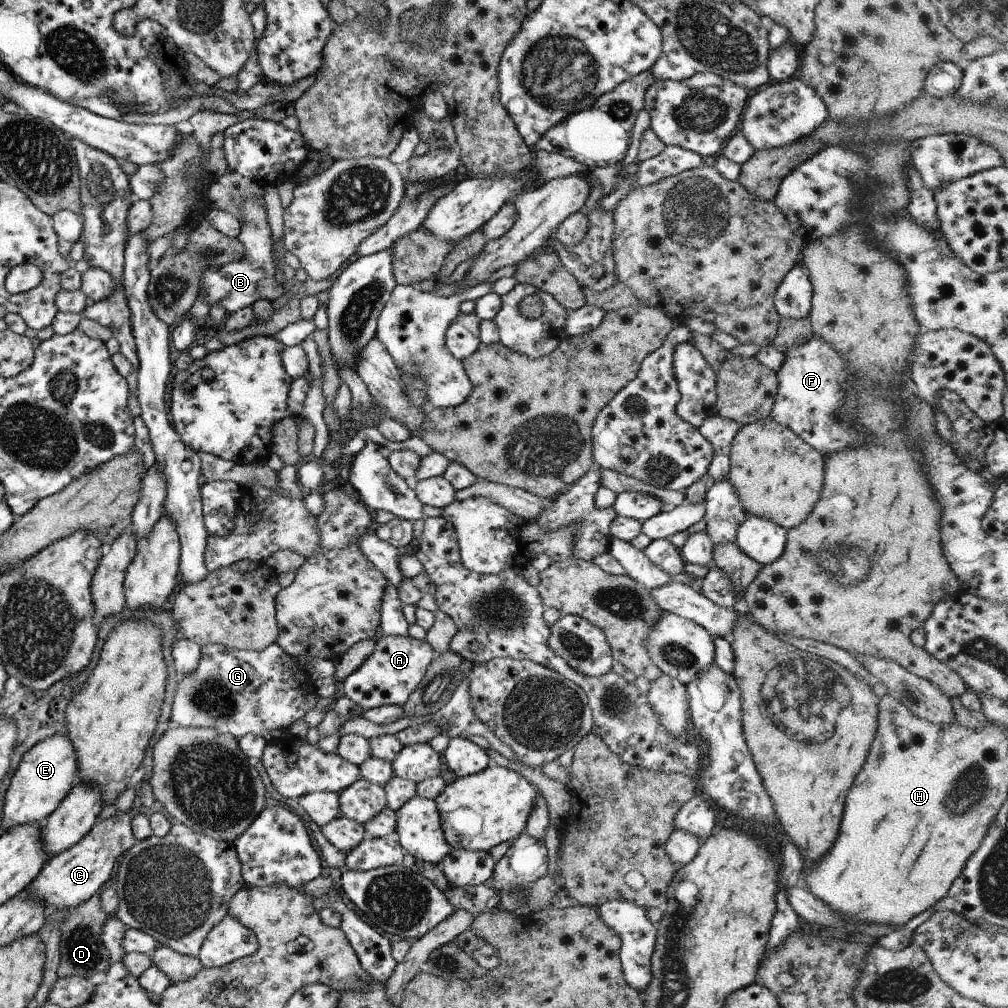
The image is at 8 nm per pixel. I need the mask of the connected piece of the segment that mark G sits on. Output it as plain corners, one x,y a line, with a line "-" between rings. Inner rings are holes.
276,643
260,651
233,649
220,644
205,644
199,649
199,664
193,672
178,677
175,695
169,712
170,725
179,727
211,728
239,739
245,734
268,738
271,730
291,728
306,712
317,706
312,679
295,660
285,654

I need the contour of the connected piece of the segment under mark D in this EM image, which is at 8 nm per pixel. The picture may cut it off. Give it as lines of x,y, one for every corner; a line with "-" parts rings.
93,894
85,902
78,904
75,908
68,909
60,926
60,963
57,967
57,979
69,978
69,976
83,976
89,978
96,972
104,972
109,966
110,954
101,942
101,926
108,918
101,910
99,894

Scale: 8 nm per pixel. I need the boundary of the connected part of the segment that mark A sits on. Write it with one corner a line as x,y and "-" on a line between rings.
378,634
372,652
348,676
341,680
343,694
360,709
371,710
387,705
402,705
431,664
435,652
424,640
407,636

